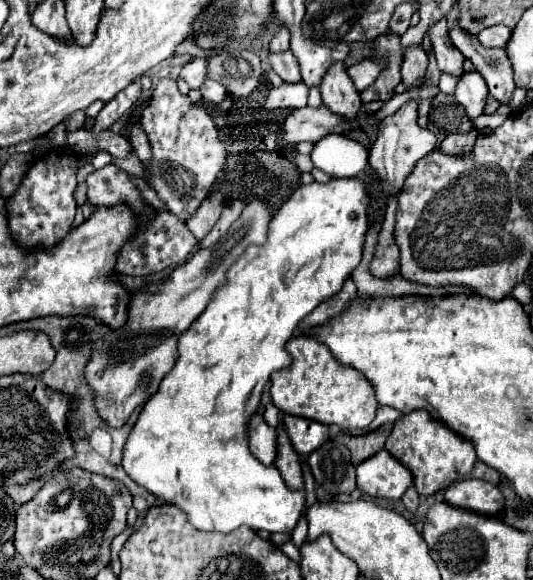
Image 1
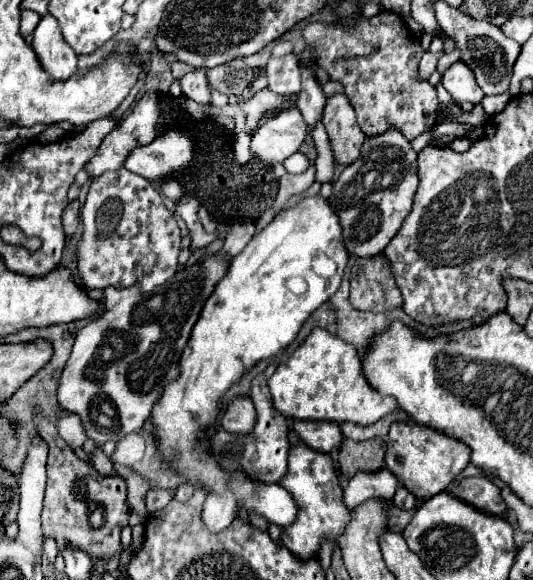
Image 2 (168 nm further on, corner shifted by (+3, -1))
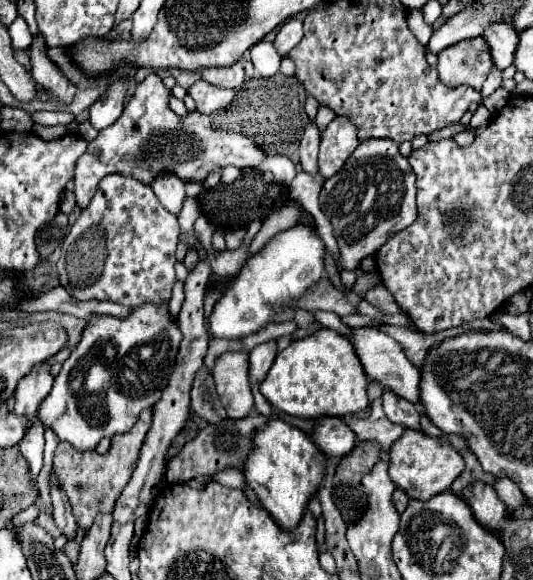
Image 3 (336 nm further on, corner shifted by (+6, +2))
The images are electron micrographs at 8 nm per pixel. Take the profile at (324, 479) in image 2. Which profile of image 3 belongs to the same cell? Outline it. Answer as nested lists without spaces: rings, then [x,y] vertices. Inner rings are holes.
[[[269,419],[265,429],[253,437],[253,445],[257,445],[257,449],[253,449],[253,453],[249,453],[249,461],[245,461],[245,481],[275,521],[283,529],[291,531],[299,525],[309,499],[319,491],[325,477],[325,455],[307,433],[281,419]]]

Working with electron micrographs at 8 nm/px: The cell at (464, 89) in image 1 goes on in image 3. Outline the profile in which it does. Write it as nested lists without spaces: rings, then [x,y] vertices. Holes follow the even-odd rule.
[[[483,37],[449,45],[449,49],[441,51],[437,57],[439,57],[437,63],[439,79],[447,87],[469,85],[475,91],[481,91],[483,81],[493,67],[491,49],[483,41]]]

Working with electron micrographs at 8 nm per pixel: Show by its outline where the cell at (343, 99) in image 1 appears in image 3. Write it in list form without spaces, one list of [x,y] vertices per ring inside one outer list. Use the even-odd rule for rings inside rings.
[[[335,117],[321,135],[319,173],[325,181],[345,165],[345,161],[357,149],[357,145],[357,127],[353,127],[345,117]]]

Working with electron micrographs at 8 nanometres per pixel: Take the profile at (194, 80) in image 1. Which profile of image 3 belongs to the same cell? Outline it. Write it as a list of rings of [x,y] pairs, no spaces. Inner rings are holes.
[[[199,79],[187,93],[195,99],[197,111],[201,111],[205,115],[211,115],[211,113],[215,113],[219,109],[225,109],[233,101],[237,91],[233,91],[233,89],[219,89],[219,87],[209,85],[207,81]]]

